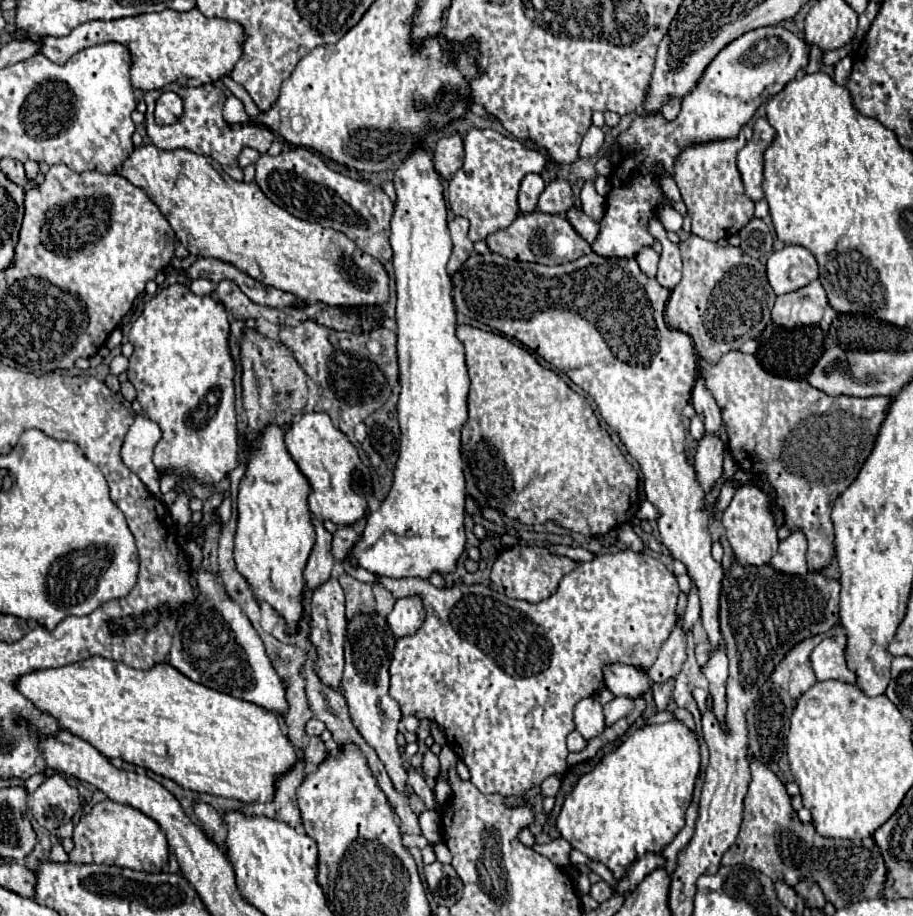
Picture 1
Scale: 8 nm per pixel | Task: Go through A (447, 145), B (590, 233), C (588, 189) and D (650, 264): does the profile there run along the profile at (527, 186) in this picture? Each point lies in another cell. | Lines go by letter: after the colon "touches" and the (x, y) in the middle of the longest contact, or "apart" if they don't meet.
A: apart
B: apart
C: apart
D: apart

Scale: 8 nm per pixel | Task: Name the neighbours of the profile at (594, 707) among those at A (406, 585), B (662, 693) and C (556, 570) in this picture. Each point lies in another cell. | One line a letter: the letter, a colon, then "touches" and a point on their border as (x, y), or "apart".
A: touches (573, 709)
B: apart
C: apart

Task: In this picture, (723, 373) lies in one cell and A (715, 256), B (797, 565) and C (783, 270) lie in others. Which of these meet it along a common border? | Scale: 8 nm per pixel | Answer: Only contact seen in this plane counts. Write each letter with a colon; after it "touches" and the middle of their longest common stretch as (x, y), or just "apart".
A: touches (721, 356)
B: touches (807, 546)
C: apart

